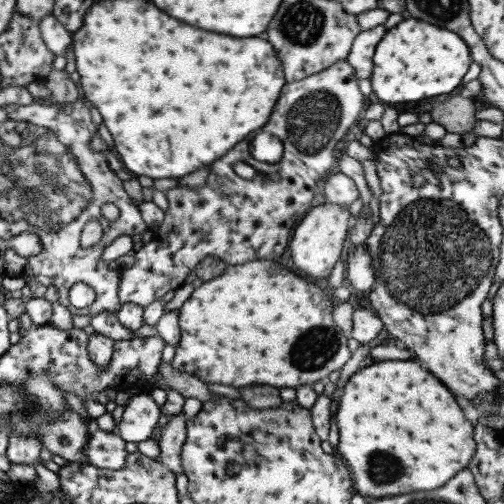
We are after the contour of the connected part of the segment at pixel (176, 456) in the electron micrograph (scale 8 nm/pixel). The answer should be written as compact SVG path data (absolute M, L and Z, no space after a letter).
M181 412L170 414L157 441L160 453L156 460L173 474L182 474L180 452L186 437L185 421Z

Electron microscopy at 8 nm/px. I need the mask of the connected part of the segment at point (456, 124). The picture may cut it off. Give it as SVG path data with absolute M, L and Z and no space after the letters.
M467 95L467 98L453 96L447 102L437 102L429 110L429 116L431 116L431 123L438 124L446 132L461 134L471 132L471 128L477 121L473 116L474 112L471 96Z

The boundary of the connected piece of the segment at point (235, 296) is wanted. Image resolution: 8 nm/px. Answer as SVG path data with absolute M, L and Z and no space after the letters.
M267 260L245 262L239 266L227 265L225 272L209 282L203 281L199 288L178 309L180 340L170 366L186 372L203 382L249 386L269 384L275 388L292 388L324 381L328 374L340 370L350 358L347 338L331 320L331 310L336 303L327 289L305 282L289 270L277 270Z

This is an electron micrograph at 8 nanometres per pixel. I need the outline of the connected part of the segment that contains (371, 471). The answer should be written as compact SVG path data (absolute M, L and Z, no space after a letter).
M385 360L357 370L345 382L335 420L339 430L337 452L351 472L352 486L362 496L378 499L439 488L455 472L465 468L475 452L475 442L471 438L473 426L463 418L451 392L435 376L409 360Z

